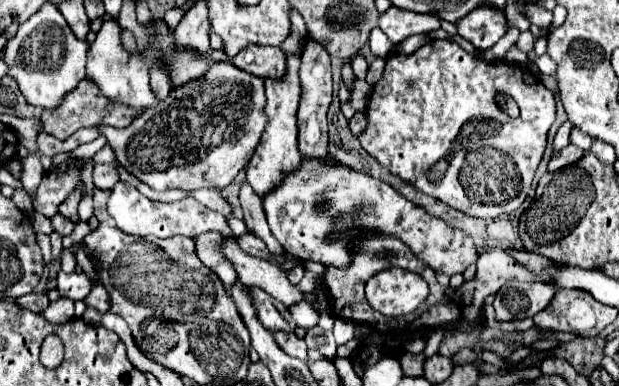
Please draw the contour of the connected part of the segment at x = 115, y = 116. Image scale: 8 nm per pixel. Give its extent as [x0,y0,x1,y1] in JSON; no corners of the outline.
[43,78,135,140]

